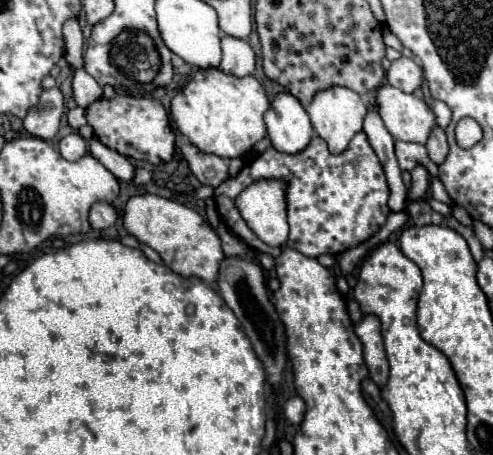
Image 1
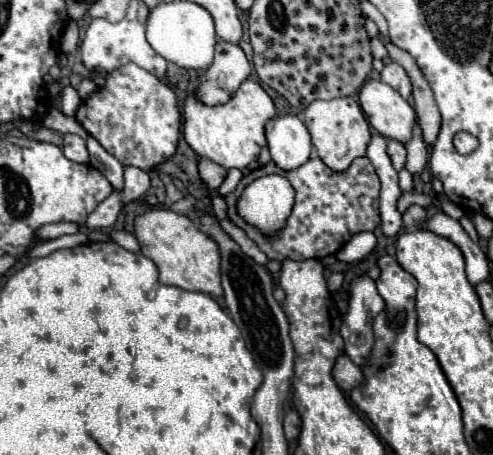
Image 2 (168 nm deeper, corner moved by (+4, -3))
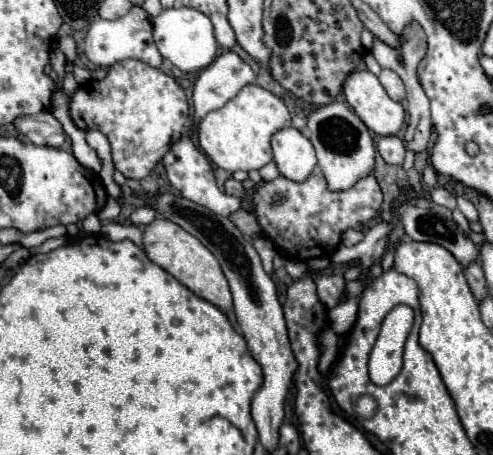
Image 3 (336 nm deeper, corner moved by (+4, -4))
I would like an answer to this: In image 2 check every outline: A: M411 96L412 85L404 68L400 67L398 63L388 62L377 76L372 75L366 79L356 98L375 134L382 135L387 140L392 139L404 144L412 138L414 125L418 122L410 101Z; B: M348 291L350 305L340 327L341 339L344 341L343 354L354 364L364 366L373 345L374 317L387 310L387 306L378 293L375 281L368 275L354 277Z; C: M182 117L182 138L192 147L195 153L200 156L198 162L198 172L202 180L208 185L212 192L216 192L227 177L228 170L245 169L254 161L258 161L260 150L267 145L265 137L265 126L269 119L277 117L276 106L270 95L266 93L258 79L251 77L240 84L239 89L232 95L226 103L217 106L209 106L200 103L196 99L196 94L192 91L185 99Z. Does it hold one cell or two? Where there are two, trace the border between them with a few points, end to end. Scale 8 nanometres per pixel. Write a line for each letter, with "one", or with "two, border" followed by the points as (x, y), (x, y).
A: two, border (376, 76), (393, 88), (409, 100)
B: one
C: two, border (200, 158), (213, 160), (227, 170)

